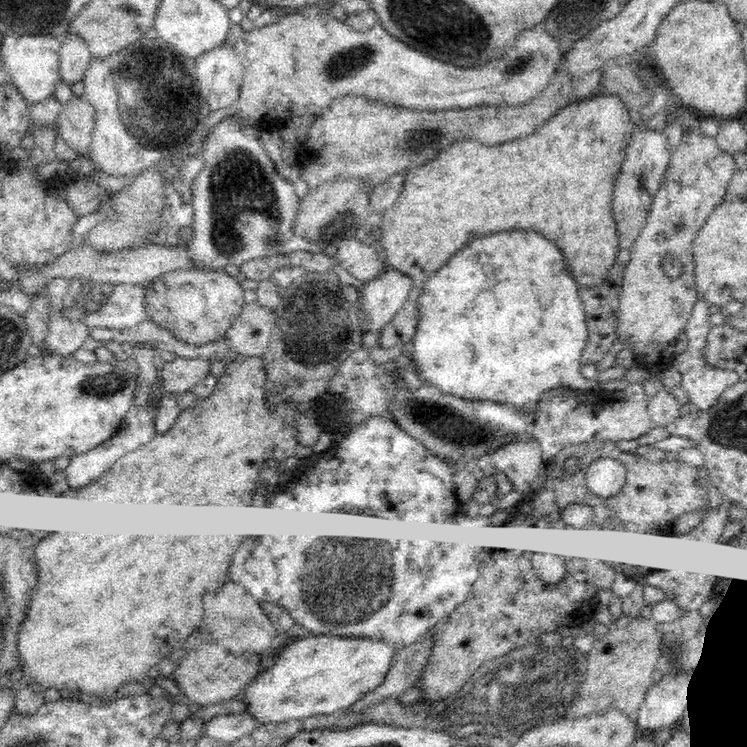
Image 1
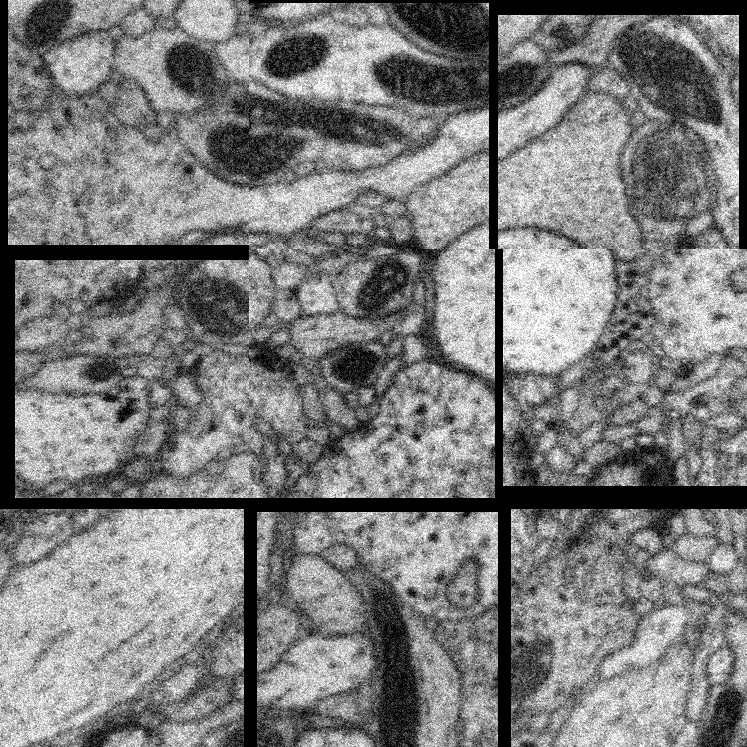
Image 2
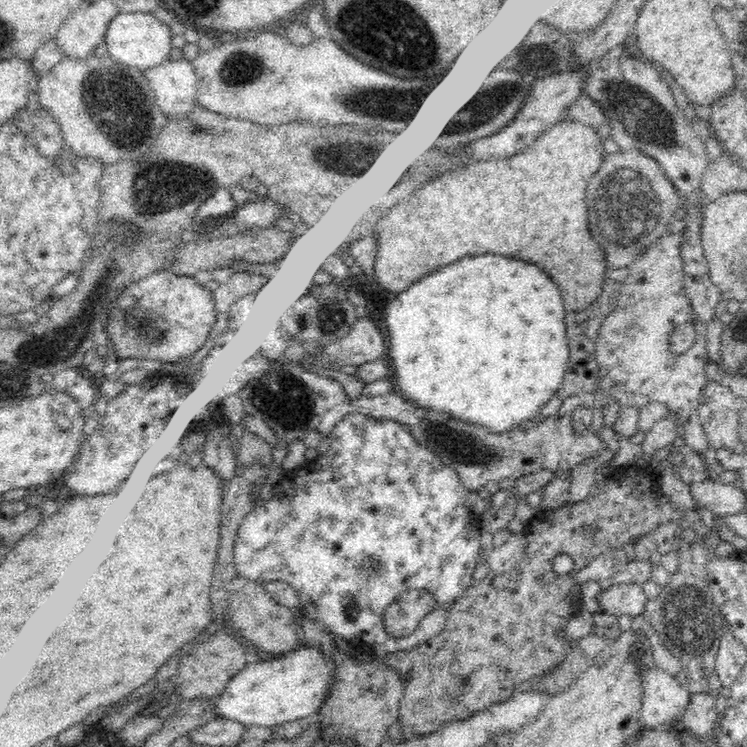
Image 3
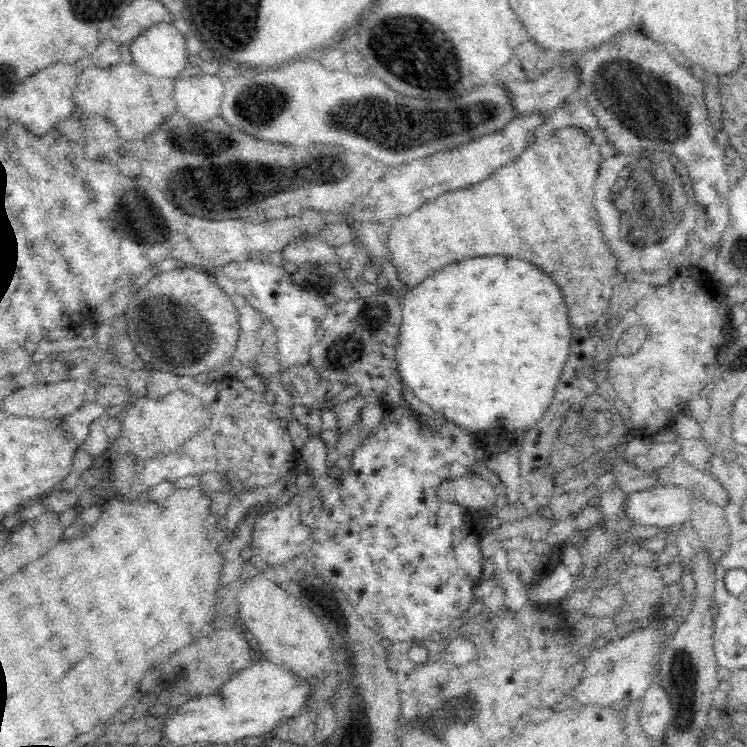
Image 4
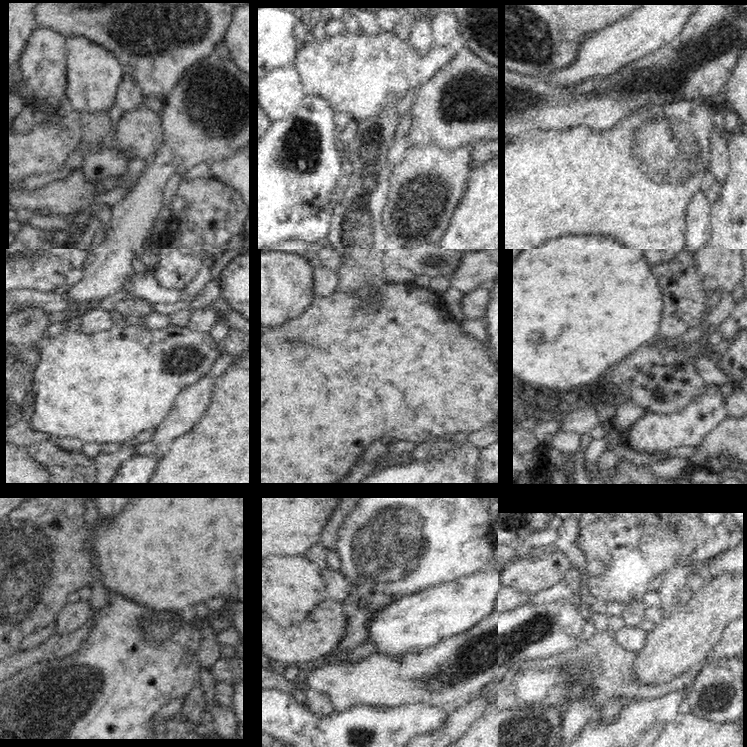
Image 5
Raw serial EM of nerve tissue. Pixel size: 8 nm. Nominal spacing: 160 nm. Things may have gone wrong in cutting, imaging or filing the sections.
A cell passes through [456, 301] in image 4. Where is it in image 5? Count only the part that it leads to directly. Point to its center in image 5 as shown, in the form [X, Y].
[581, 297]

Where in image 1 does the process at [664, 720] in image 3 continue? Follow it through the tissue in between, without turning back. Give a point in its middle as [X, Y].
[665, 702]

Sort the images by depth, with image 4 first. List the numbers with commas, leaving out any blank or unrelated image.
4, 2, 3, 1, 5

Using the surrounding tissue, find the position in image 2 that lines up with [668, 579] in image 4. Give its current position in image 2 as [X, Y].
[710, 548]

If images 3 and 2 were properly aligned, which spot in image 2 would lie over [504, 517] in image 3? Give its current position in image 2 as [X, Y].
[567, 457]

